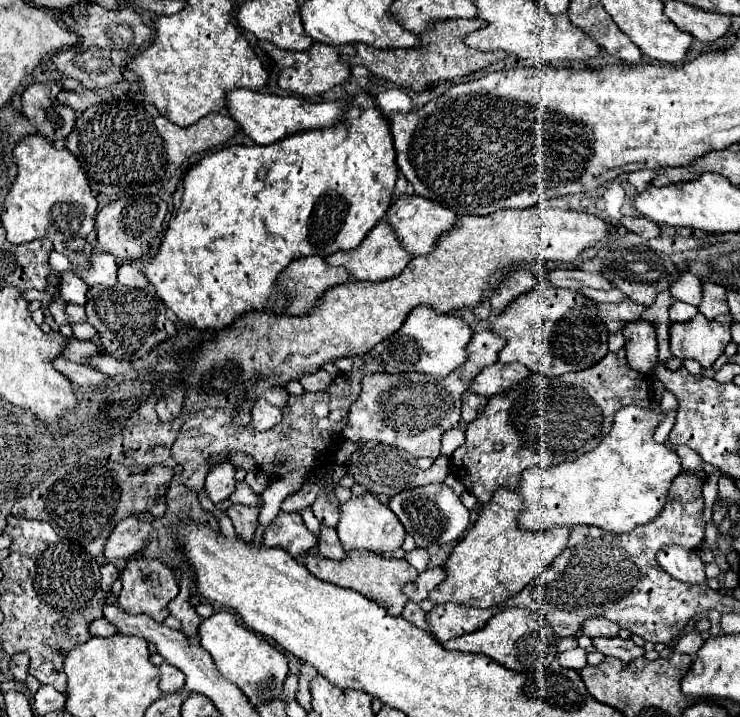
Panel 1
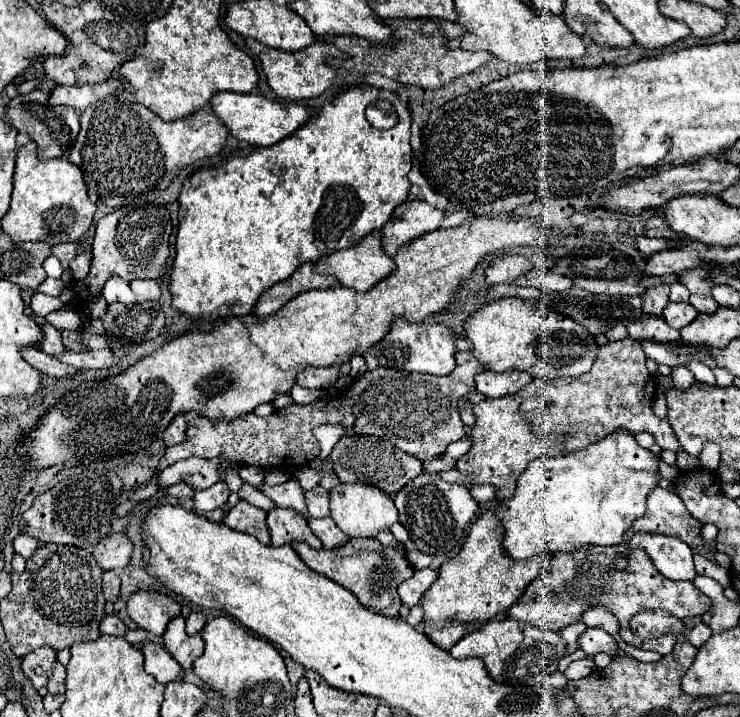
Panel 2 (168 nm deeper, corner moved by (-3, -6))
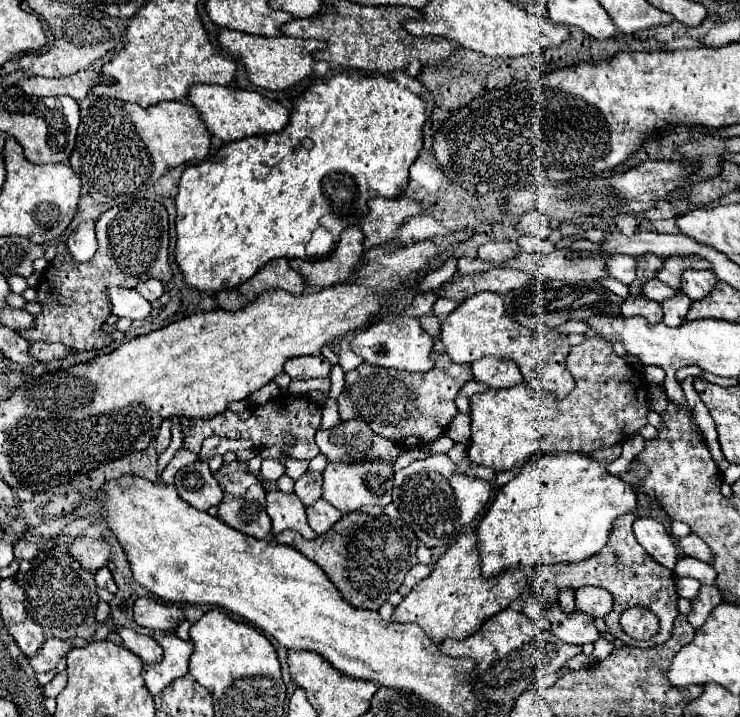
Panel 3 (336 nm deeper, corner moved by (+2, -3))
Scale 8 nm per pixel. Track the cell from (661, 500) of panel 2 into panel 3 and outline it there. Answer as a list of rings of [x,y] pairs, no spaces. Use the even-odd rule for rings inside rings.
[[[652,498],[650,506],[636,510],[636,512],[630,512],[626,516],[620,516],[616,520],[608,544],[598,554],[594,554],[594,556],[590,556],[582,562],[562,562],[562,564],[540,564],[540,566],[536,566],[534,578],[532,578],[532,594],[540,596],[546,602],[546,606],[554,606],[558,602],[558,594],[564,588],[570,588],[570,590],[578,590],[582,586],[606,588],[614,596],[614,608],[606,616],[608,632],[614,638],[622,640],[626,646],[636,646],[636,648],[650,648],[650,646],[658,646],[658,644],[666,642],[672,636],[672,624],[674,624],[674,618],[678,616],[680,596],[678,596],[676,586],[674,586],[676,576],[674,576],[674,572],[670,572],[664,566],[660,566],[658,562],[654,562],[648,556],[648,552],[636,542],[636,538],[632,534],[632,524],[634,524],[636,518],[640,518],[640,516],[660,516],[660,514],[664,514],[664,508],[660,506],[660,502],[656,498]],[[632,606],[646,606],[660,618],[660,632],[652,640],[644,640],[644,642],[630,640],[622,632],[622,626],[618,622],[620,612],[626,610],[626,608],[632,608]]]

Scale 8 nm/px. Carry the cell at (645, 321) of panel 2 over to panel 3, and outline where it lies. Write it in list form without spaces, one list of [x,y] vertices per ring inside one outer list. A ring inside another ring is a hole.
[[[628,296],[622,304],[622,316],[628,316],[628,318],[642,316],[642,318],[648,318],[650,322],[662,322],[662,306],[644,296],[640,298]]]

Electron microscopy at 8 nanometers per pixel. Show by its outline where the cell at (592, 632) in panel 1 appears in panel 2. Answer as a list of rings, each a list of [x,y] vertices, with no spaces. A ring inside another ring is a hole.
[[[599,605],[587,609],[587,611],[581,615],[581,619],[583,619],[583,623],[585,623],[587,627],[605,629],[605,631],[611,633],[611,635],[615,635],[615,633],[619,631],[619,621],[617,621],[617,617],[615,617],[609,609],[599,607]]]

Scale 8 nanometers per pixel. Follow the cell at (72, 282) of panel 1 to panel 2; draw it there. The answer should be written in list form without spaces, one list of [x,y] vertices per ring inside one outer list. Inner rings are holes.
[[[83,239],[79,245],[83,247],[83,251],[77,253],[75,259],[69,265],[71,267],[71,273],[73,273],[73,279],[87,277],[89,267],[91,267],[91,259],[93,259],[93,255],[91,255],[91,239]]]

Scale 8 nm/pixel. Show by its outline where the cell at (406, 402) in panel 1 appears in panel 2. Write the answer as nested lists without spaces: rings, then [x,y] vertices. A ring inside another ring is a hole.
[[[471,351],[455,353],[455,361],[457,367],[445,377],[385,367],[363,373],[347,393],[353,401],[353,431],[359,435],[387,439],[405,453],[415,455],[419,461],[443,455],[449,443],[465,437],[465,425],[459,417],[457,401],[459,397],[475,391],[475,375],[485,371]]]

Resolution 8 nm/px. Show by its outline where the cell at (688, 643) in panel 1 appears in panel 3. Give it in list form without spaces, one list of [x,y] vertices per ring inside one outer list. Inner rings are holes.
[[[702,586],[700,596],[692,602],[694,608],[692,608],[690,616],[688,616],[688,622],[692,624],[692,628],[700,628],[708,620],[710,612],[722,602],[724,602],[722,592],[718,592],[716,586]]]

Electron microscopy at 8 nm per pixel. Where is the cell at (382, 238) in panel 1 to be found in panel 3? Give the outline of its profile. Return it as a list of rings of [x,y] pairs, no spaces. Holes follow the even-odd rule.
[[[350,226],[342,232],[334,254],[322,260],[290,260],[292,268],[300,272],[310,286],[334,286],[352,282],[364,254],[364,232],[360,226]]]

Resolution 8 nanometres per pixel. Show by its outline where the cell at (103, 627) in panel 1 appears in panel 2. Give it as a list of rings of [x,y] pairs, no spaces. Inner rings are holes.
[[[105,615],[99,629],[101,629],[101,633],[105,633],[105,635],[115,635],[115,637],[123,637],[123,633],[127,631],[125,623],[123,623],[117,615]]]

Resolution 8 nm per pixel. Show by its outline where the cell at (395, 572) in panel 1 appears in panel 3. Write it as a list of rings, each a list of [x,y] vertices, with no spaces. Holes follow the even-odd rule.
[[[354,512],[342,516],[342,520],[338,520],[326,534],[314,540],[304,540],[294,530],[286,530],[272,540],[278,544],[290,544],[308,560],[316,562],[326,572],[330,582],[340,590],[346,602],[366,610],[378,610],[388,596],[400,588],[406,572],[418,564],[418,538],[400,518],[370,518],[362,512]]]

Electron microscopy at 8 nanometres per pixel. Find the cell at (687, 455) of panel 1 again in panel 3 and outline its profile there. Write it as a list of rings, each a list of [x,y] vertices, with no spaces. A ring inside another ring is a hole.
[[[592,336],[586,342],[574,346],[566,358],[566,368],[574,376],[574,390],[564,396],[544,396],[538,394],[530,384],[522,382],[518,386],[506,390],[486,390],[482,394],[474,394],[470,398],[470,418],[472,418],[472,438],[468,446],[468,460],[472,464],[488,466],[496,472],[512,470],[516,464],[526,462],[532,454],[548,454],[556,450],[580,450],[594,452],[600,448],[614,446],[616,442],[624,442],[632,434],[638,434],[640,428],[648,424],[648,402],[646,402],[646,384],[640,374],[632,370],[632,366],[614,354],[610,342],[602,342],[602,338]]]

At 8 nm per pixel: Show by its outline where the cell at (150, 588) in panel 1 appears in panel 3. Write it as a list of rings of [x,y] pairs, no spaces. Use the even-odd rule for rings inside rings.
[[[138,598],[134,602],[134,622],[154,632],[166,632],[176,628],[184,620],[184,612],[176,604],[156,602],[152,598]]]

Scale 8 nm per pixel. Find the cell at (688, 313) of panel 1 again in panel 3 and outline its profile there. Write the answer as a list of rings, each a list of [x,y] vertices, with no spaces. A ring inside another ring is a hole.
[[[676,294],[674,298],[664,300],[662,302],[664,324],[668,324],[668,326],[680,326],[684,322],[684,316],[686,316],[690,304],[692,304],[692,300],[686,298],[684,294]]]

